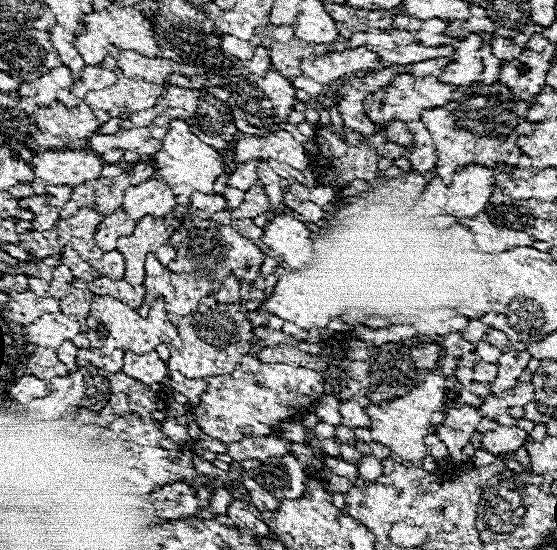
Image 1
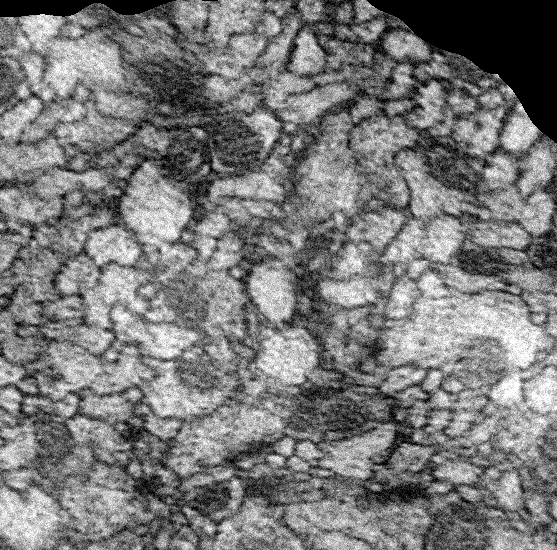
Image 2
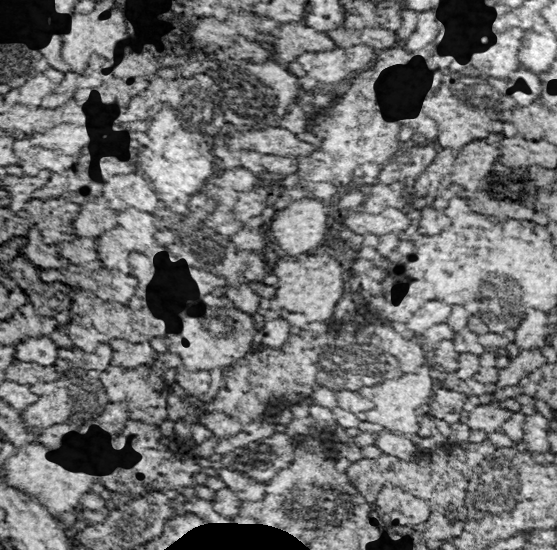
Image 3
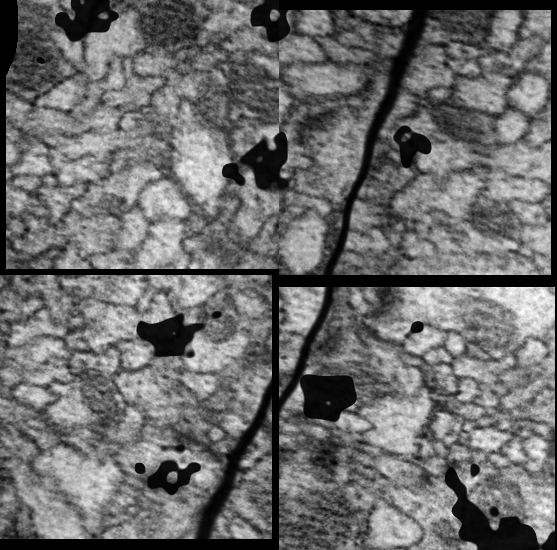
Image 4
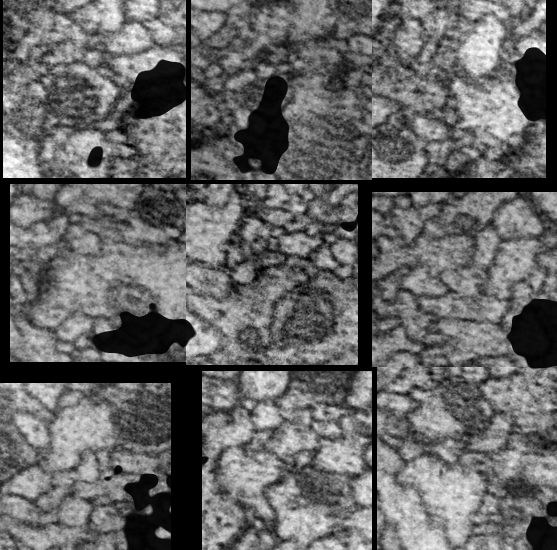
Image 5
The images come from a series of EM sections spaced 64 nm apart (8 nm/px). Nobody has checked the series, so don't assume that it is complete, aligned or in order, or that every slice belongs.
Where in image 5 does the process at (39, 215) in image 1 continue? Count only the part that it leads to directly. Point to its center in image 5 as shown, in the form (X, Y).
(409, 221)

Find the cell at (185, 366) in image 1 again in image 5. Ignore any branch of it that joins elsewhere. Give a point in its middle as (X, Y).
(386, 160)

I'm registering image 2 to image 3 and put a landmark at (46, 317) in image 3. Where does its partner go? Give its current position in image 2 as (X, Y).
(15, 368)

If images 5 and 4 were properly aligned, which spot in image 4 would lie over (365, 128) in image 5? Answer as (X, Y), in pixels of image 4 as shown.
(361, 504)

